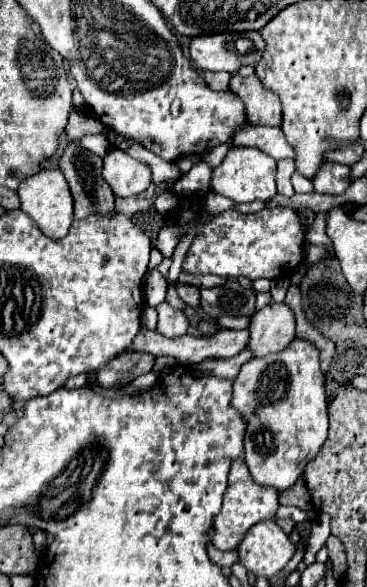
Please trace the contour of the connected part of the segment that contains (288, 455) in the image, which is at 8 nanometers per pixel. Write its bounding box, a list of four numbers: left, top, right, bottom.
[233,339,327,491]

